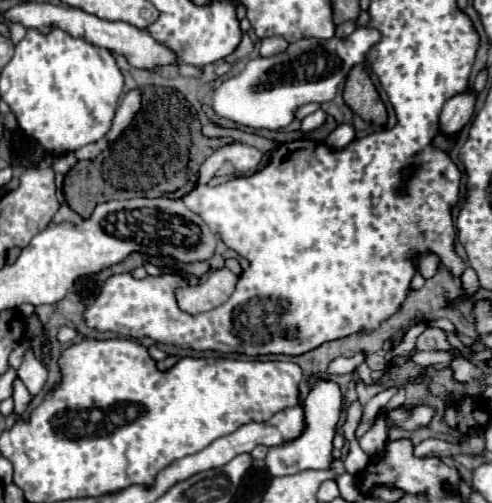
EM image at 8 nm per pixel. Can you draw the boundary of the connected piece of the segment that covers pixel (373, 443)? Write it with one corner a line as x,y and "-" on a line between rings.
380,417
378,423
358,439
362,451
368,453
368,455
376,455
376,453
380,453
380,451
384,449
384,443
388,441
386,431
388,431
388,429
386,429
386,423
384,423
384,419

